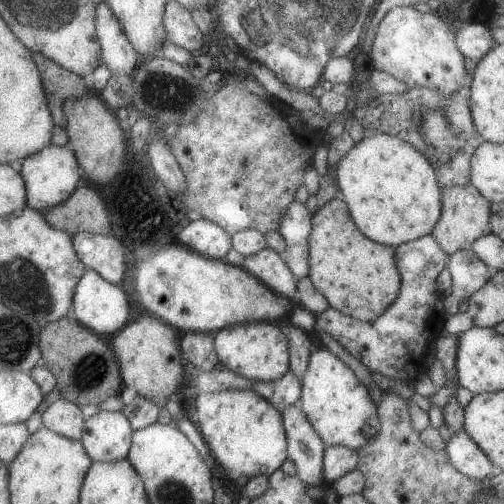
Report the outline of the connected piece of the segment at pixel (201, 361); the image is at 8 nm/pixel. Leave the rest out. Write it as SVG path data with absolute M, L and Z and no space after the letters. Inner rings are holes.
M187 332L182 337L181 354L202 371L212 371L219 361L213 333Z

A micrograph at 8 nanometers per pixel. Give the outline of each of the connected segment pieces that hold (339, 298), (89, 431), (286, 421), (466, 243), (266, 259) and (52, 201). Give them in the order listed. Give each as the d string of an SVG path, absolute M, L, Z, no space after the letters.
M339 197L317 208L312 217L313 227L309 236L309 277L316 290L322 293L330 307L346 316L374 322L397 300L401 290L401 276L396 264L395 248L366 238L353 221L347 202Z
M100 410L84 422L80 442L92 462L121 461L128 456L133 431L122 410Z
M298 404L283 410L282 420L287 436L287 457L294 462L297 475L310 487L320 486L324 441Z
M470 182L441 189L441 217L431 232L435 241L449 255L461 250L471 250L473 242L491 232L491 202L478 192Z
M267 246L257 253L248 255L243 267L278 295L290 298L297 290L297 278L283 257L273 248Z
M52 143L40 152L25 158L19 173L26 187L27 206L42 214L53 206L66 202L82 178L82 170L74 151L69 146L61 147Z

